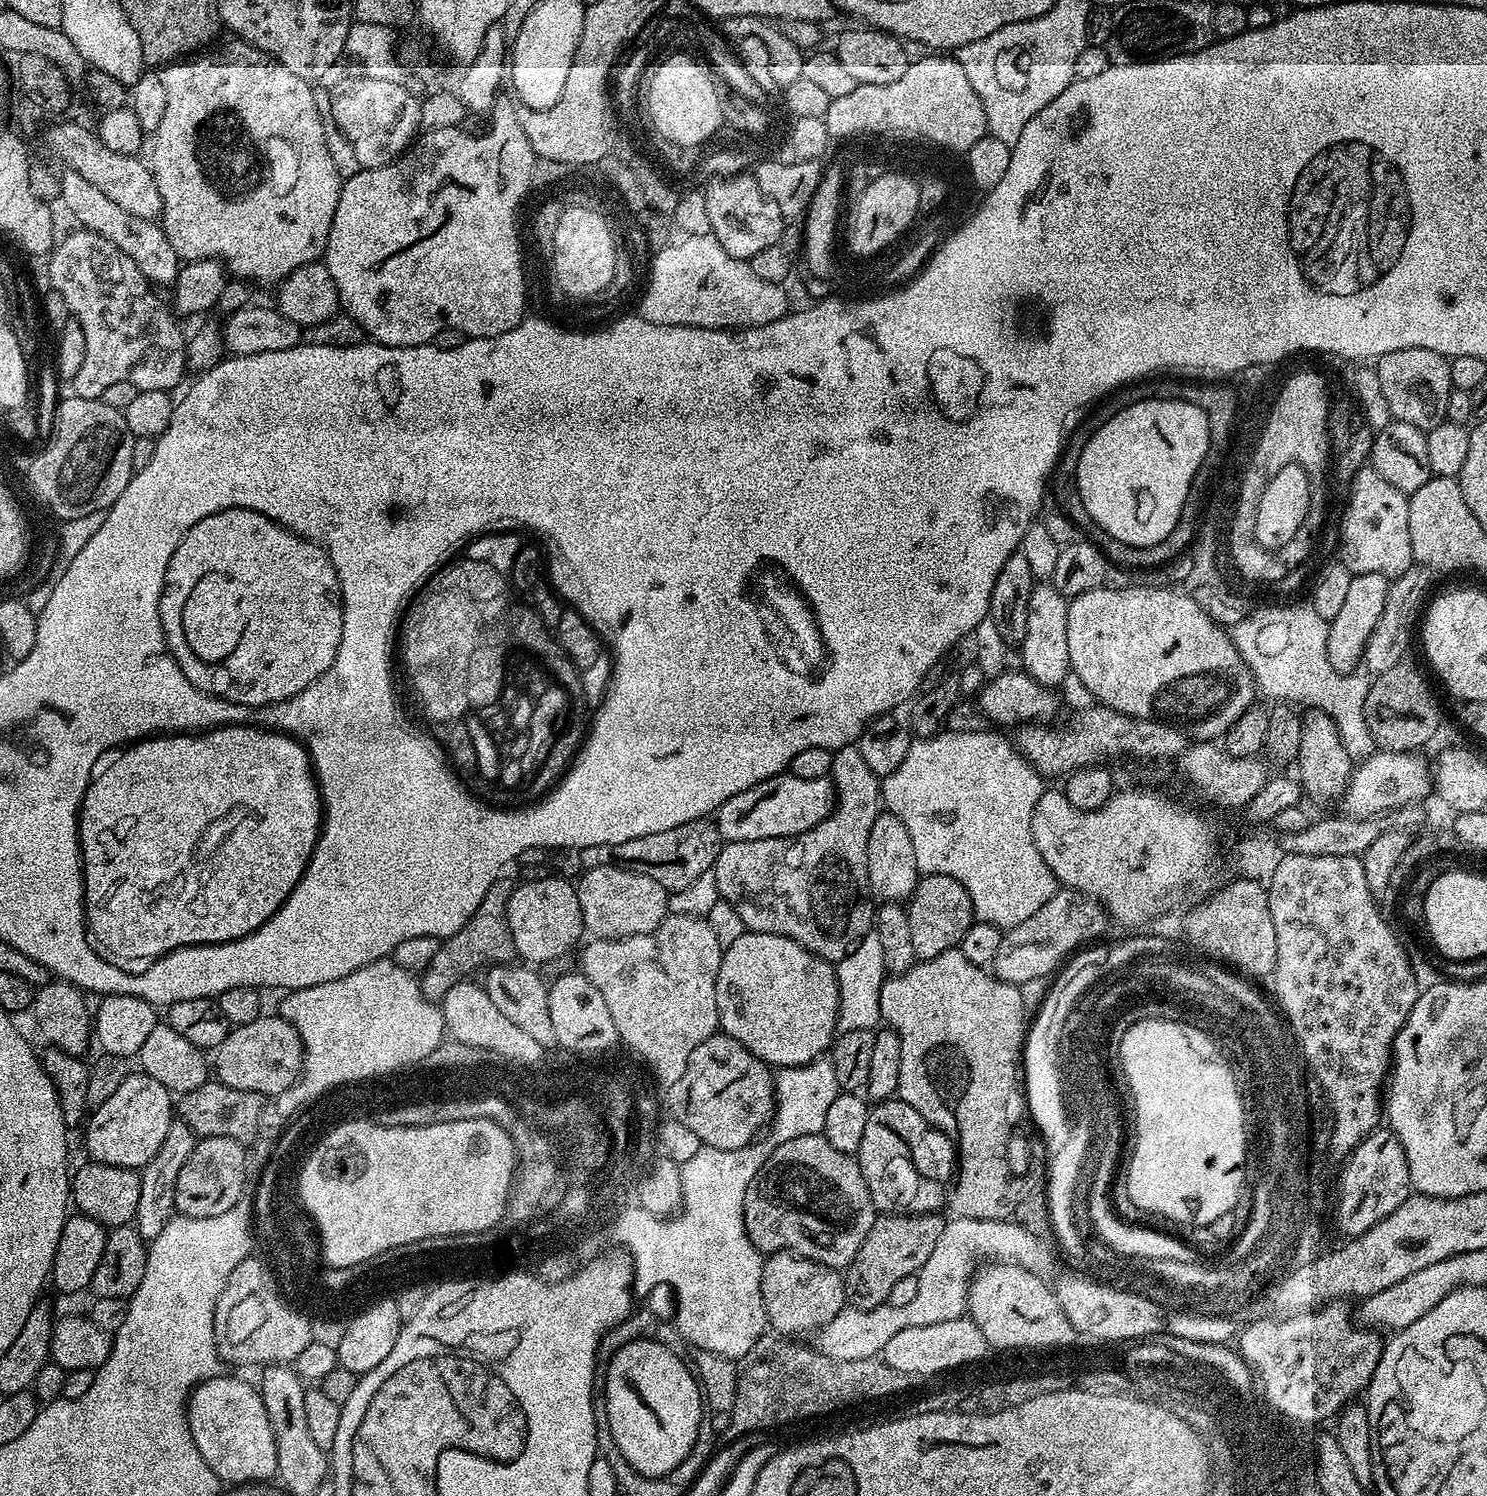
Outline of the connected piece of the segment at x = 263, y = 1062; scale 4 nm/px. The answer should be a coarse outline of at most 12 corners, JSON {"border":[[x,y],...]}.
{"border":[[283,1016],[237,1024],[214,1052],[221,1084],[281,1096],[304,1071]]}

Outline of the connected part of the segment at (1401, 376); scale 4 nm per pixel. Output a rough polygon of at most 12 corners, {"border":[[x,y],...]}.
{"border":[[1425,348],[1374,364],[1393,420],[1445,423],[1449,357]]}

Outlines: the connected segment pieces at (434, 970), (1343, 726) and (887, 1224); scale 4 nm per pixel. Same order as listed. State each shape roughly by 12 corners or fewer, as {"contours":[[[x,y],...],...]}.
{"contours":[[[496,879],[419,977],[429,1000],[516,956],[515,883]],[[1311,603],[1256,610],[1230,635],[1261,693],[1332,720],[1359,762],[1369,681],[1330,666]],[[934,1212],[877,1215],[843,1269],[853,1308],[888,1303],[946,1223]]]}

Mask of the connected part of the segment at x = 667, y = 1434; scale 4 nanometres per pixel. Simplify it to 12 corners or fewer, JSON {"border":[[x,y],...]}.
{"border":[[657,1340],[603,1373],[626,1462],[667,1478],[702,1435],[696,1379]]}

